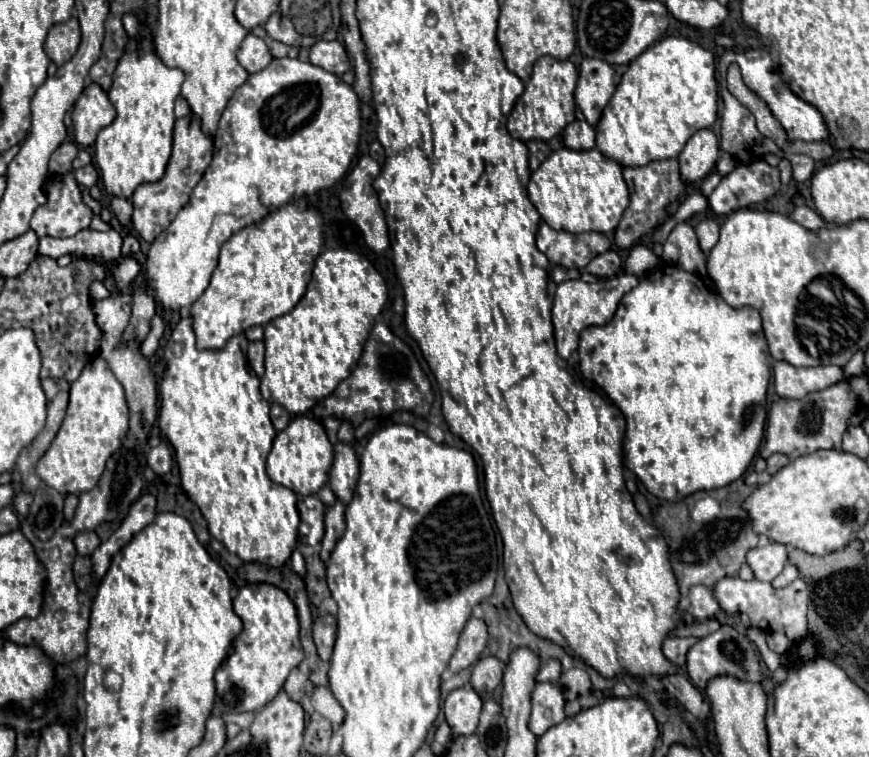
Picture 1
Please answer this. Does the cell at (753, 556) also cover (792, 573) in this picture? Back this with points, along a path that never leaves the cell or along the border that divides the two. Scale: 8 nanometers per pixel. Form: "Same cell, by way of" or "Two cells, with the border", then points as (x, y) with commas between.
Two cells, with the border (771, 582), (776, 577), (778, 577), (780, 573), (782, 573), (784, 567), (786, 567), (786, 565), (789, 565), (789, 563)

